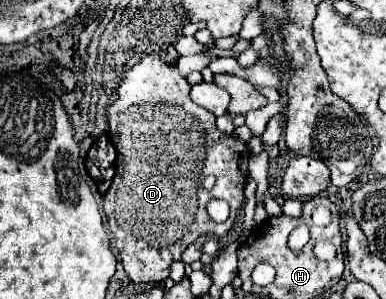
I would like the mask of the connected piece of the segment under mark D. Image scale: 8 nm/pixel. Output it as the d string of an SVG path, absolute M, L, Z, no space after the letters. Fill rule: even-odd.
M63 24L49 30L49 62L33 62L33 76L43 78L51 90L61 96L69 120L73 122L77 140L81 140L81 154L93 146L93 140L107 136L117 150L117 172L111 182L111 200L107 200L107 222L115 238L115 248L121 256L123 268L133 282L161 282L169 278L169 264L179 260L183 250L199 236L223 238L241 208L247 180L247 144L235 136L221 134L215 126L215 116L207 114L201 106L191 102L191 86L177 68L167 62L165 54L153 54L153 58L141 58L137 64L129 62L97 62L87 50L63 50ZM213 174L217 178L211 190L203 188L203 178ZM215 198L223 198L231 204L231 216L227 222L213 222L207 216L207 204Z

